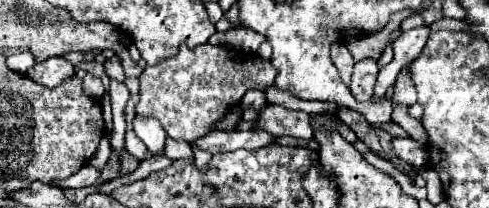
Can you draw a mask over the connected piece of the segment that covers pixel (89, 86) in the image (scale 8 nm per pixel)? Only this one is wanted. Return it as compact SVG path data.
M86 74L82 83L83 92L87 96L100 100L105 93L105 88L101 79L92 74Z

